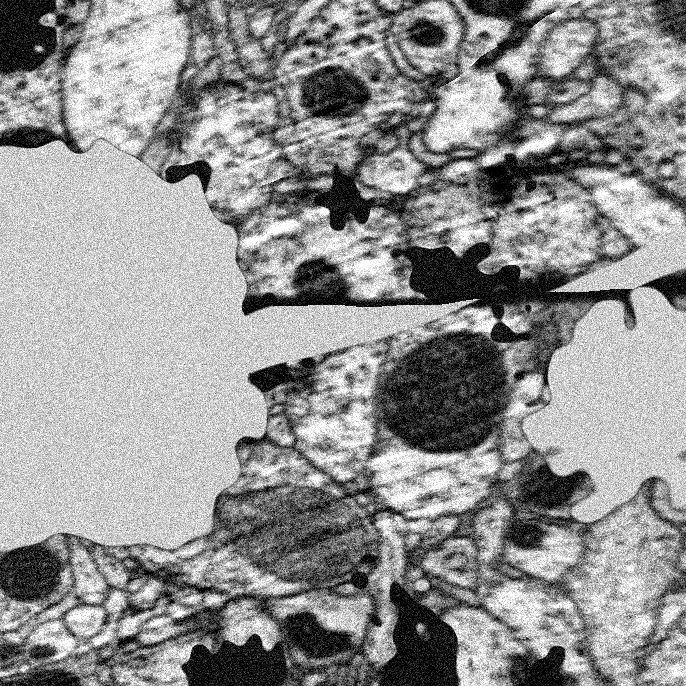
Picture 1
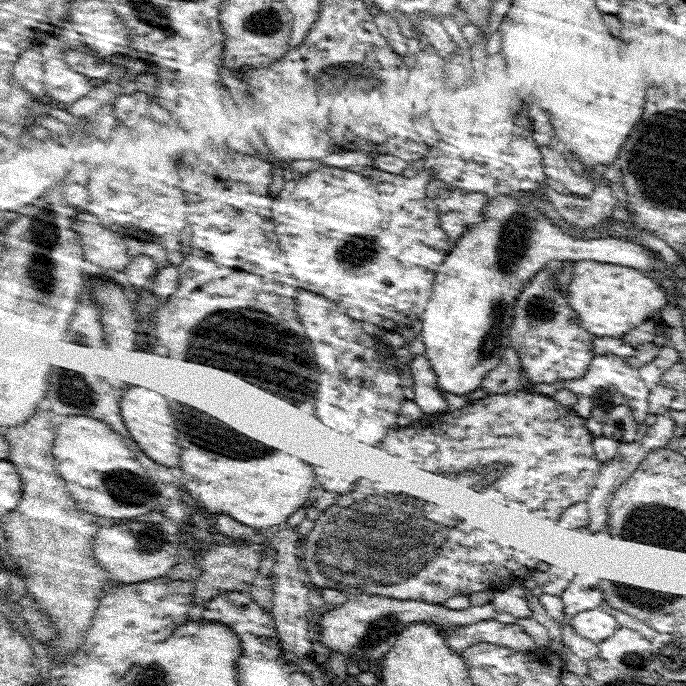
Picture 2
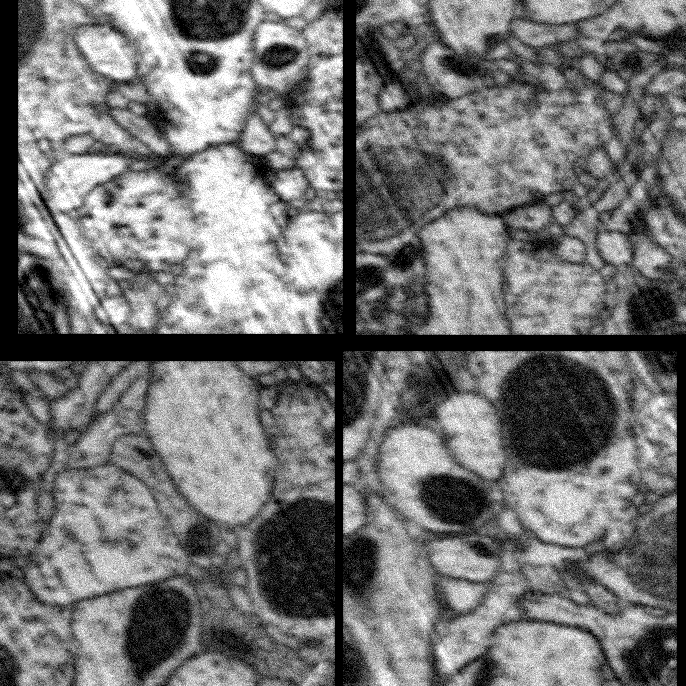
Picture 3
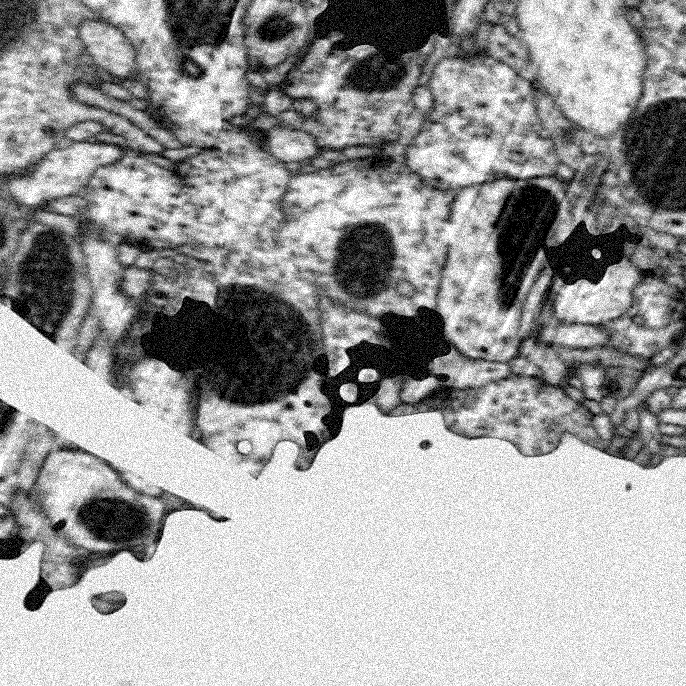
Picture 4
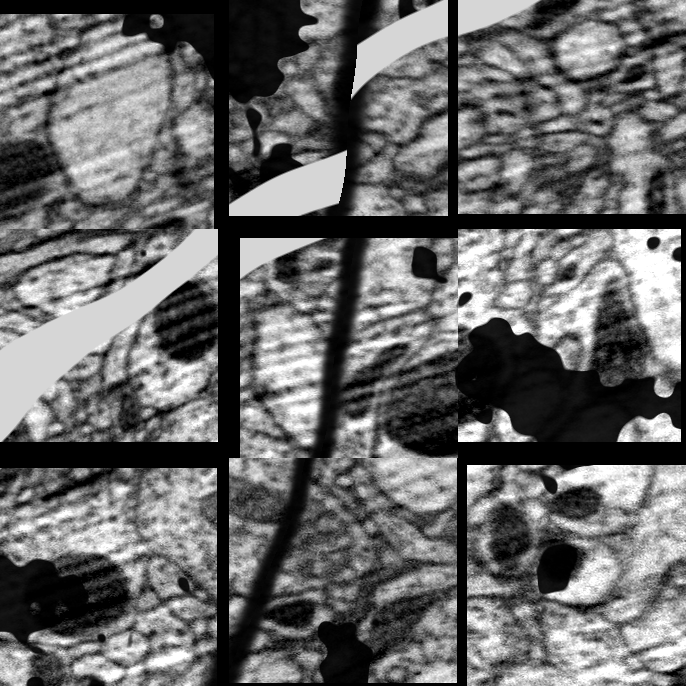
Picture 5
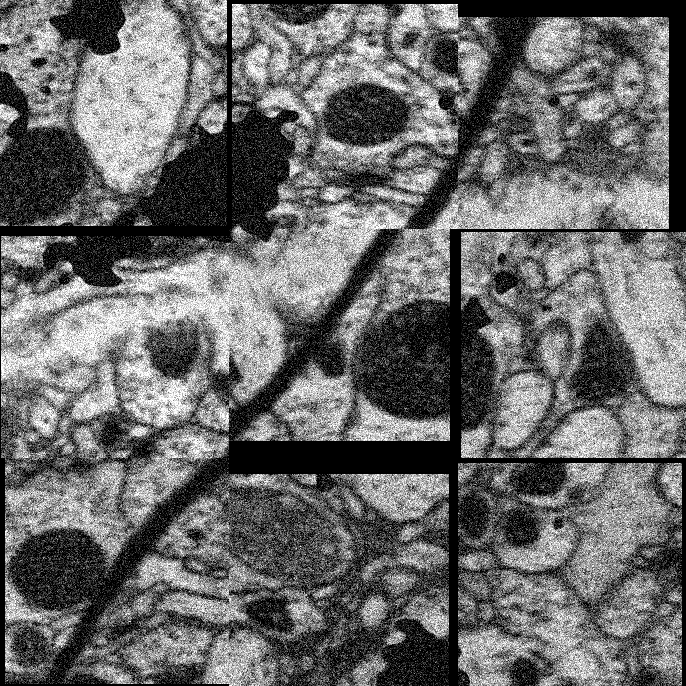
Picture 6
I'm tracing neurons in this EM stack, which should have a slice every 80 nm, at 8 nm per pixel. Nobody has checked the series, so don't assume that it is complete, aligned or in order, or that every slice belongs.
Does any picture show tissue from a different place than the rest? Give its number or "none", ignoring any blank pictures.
none

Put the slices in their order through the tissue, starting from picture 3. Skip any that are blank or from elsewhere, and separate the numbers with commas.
3, 4, 1, 2, 6, 5

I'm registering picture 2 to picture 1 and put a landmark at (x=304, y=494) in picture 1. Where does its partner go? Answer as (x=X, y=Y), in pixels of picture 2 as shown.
(x=377, y=501)

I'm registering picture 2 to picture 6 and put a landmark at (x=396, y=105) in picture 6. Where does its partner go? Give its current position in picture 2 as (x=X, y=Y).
(x=315, y=75)

